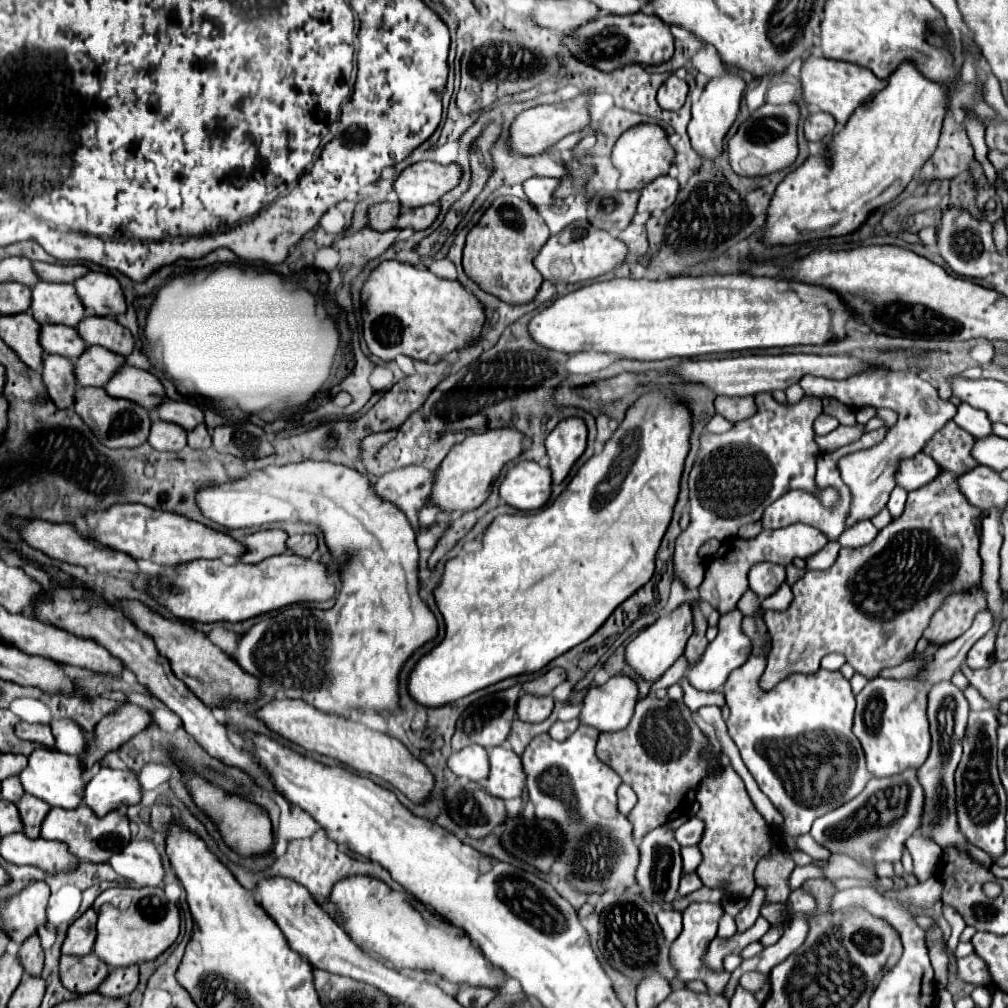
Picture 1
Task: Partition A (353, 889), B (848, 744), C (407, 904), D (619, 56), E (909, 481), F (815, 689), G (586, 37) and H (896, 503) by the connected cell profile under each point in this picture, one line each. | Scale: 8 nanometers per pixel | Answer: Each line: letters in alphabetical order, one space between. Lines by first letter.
A C
B F
D G
E
H

